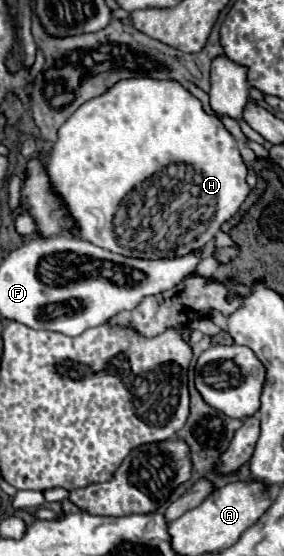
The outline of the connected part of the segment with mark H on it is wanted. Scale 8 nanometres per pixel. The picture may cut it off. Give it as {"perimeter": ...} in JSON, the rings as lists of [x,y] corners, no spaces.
{"perimeter":[[[153,78],[119,80],[105,94],[87,100],[59,128],[59,140],[55,142],[55,146],[51,150],[47,172],[49,172],[49,178],[53,180],[53,188],[57,188],[57,192],[61,192],[61,198],[69,204],[69,212],[73,212],[73,218],[77,220],[77,232],[73,232],[77,238],[89,240],[89,242],[93,242],[105,250],[111,250],[115,254],[137,256],[137,258],[185,256],[185,252],[191,252],[193,248],[203,248],[219,232],[221,224],[227,222],[231,216],[235,216],[235,212],[241,208],[241,204],[245,202],[245,198],[249,194],[249,186],[245,182],[247,166],[239,154],[237,140],[227,132],[227,128],[223,126],[223,122],[217,116],[209,116],[203,110],[201,102],[175,80],[153,80]]]}

